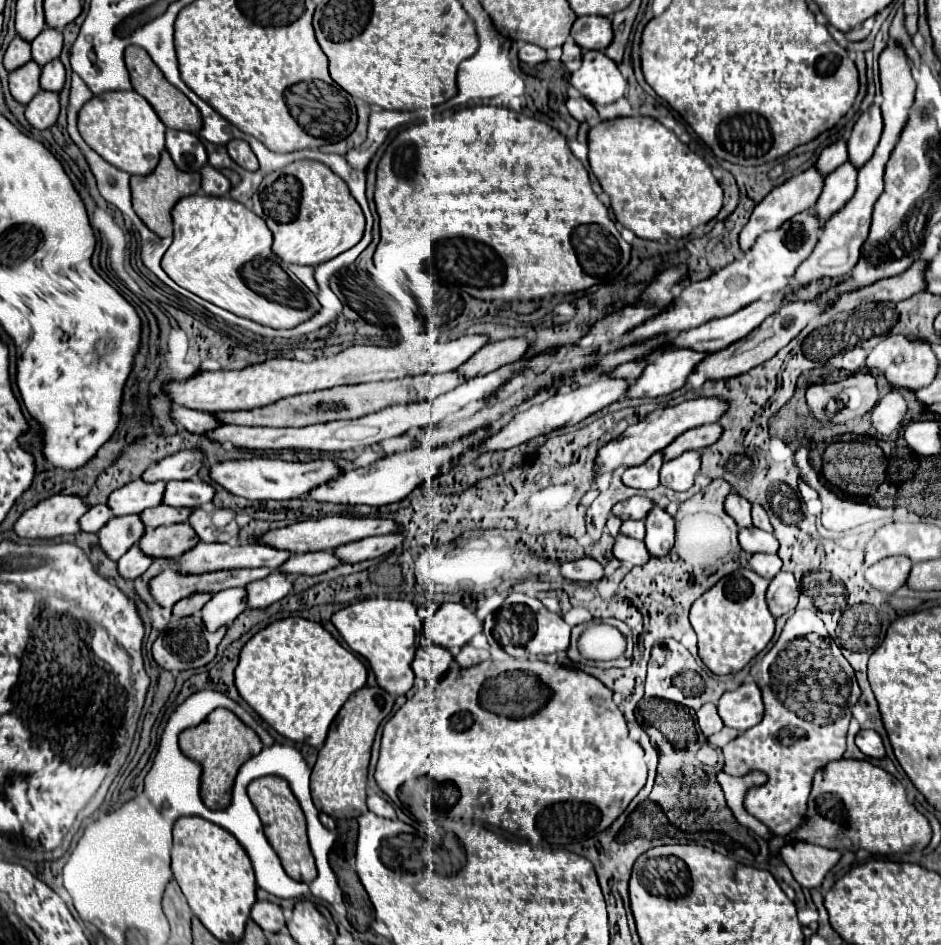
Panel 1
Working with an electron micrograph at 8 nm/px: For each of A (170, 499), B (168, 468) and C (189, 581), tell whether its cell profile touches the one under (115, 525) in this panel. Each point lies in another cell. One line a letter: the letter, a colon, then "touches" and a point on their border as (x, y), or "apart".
A: apart
B: apart
C: apart

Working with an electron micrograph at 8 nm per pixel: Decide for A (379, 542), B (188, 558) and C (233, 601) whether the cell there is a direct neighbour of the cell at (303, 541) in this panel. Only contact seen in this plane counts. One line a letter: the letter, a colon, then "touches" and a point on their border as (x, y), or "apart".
A: touches (363, 538)
B: touches (275, 547)
C: apart

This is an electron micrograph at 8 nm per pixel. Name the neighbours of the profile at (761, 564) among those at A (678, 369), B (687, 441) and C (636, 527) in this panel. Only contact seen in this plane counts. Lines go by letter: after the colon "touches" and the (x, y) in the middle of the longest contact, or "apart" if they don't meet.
A: apart
B: apart
C: apart

